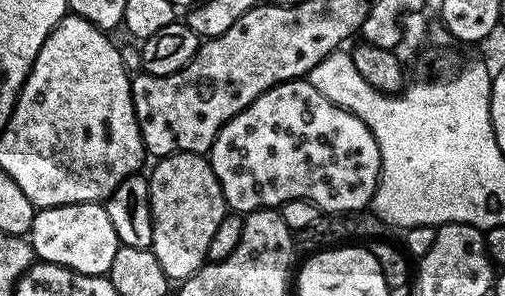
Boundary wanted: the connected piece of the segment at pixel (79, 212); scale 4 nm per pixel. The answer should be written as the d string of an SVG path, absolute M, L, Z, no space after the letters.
M68 203L58 207L42 207L33 216L27 236L34 256L40 262L54 263L84 275L108 276L111 261L119 246L115 225L107 217L101 203Z

